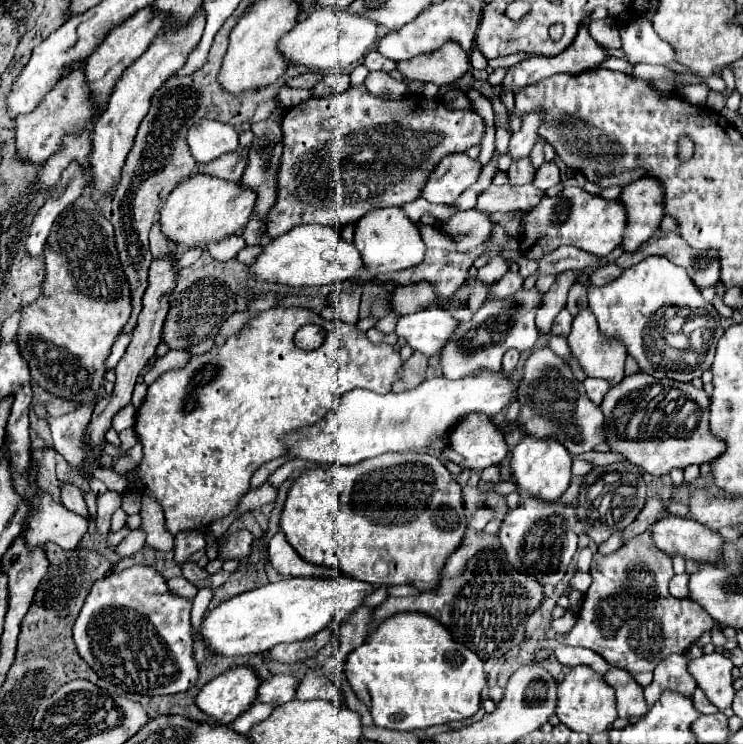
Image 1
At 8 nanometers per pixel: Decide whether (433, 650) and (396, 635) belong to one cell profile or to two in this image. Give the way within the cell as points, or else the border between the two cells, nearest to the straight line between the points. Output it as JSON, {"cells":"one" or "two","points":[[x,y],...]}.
{"cells":"one","points":[[428,651]]}

